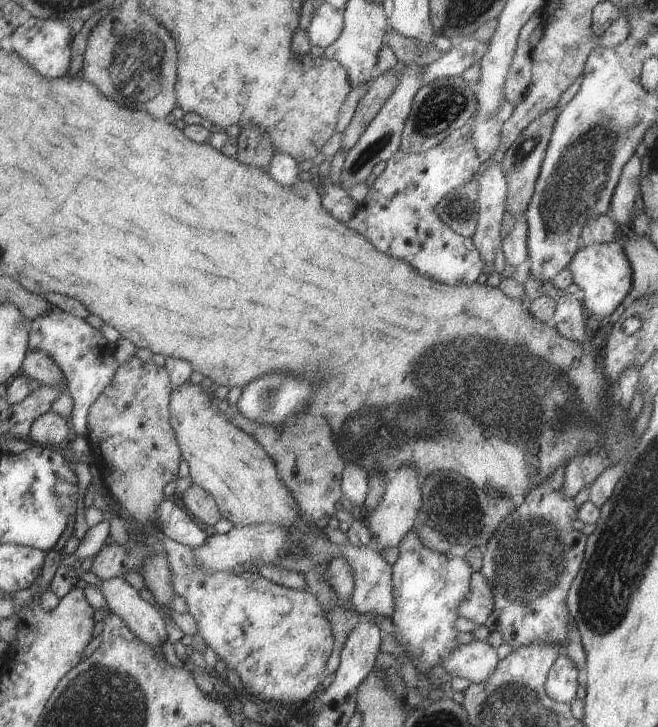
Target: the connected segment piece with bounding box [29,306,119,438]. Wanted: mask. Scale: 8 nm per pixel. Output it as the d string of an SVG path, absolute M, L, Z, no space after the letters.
M59 307L53 308L45 315L29 322L29 351L43 351L50 356L62 370L67 380L67 390L72 398L72 427L76 435L88 438L88 414L91 405L99 395L112 383L119 364L114 358L116 346L108 343L103 334L92 328L86 319L80 319Z

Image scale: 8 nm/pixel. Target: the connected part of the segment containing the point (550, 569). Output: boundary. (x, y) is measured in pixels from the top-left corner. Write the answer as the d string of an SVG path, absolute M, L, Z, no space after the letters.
M565 466L559 467L526 496L524 503L517 506L517 510L500 524L498 531L483 549L483 566L480 571L494 594L493 612L483 626L490 633L502 633L504 642L510 644L513 650L531 643L554 641L564 651L567 626L573 621L567 608L567 597L582 567L587 536L584 531L572 528L572 522L577 518L577 508L574 500L567 498L561 490Z

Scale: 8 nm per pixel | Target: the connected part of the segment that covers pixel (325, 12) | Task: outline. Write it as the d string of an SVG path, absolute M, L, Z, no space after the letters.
M326 2L315 10L306 31L310 45L326 48L338 40L344 25L343 14Z

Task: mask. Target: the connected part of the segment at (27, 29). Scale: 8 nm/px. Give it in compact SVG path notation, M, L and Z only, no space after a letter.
M32 16L27 22L18 26L8 40L12 44L12 52L18 54L22 61L32 66L46 78L58 78L68 72L70 64L71 43L76 34L77 27L68 21L59 19L40 19Z

